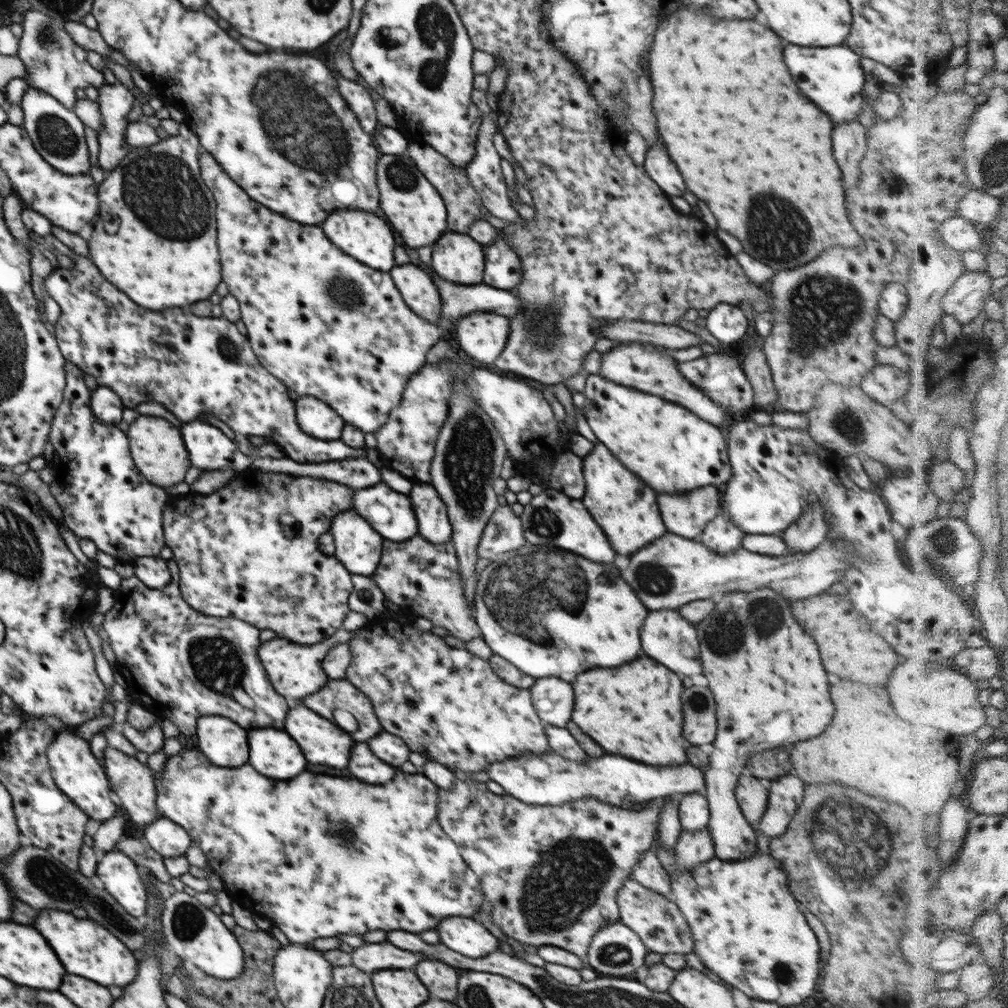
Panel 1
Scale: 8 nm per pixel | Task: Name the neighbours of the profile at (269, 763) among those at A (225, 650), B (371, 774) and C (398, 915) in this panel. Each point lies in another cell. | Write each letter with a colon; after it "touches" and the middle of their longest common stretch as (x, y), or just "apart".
A: touches (266, 727)
B: apart
C: touches (273, 778)

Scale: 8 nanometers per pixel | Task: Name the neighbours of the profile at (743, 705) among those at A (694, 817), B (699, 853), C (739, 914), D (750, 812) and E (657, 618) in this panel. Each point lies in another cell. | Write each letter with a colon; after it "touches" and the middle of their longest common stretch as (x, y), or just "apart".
A: touches (709, 812)
B: touches (711, 842)
C: touches (736, 861)
D: touches (738, 803)
E: touches (699, 648)

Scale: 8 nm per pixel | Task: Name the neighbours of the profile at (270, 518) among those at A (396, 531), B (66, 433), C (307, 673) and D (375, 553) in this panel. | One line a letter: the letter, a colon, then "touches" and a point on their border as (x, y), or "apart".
A: touches (352, 498)
B: touches (162, 521)
C: touches (308, 644)
D: touches (342, 564)

